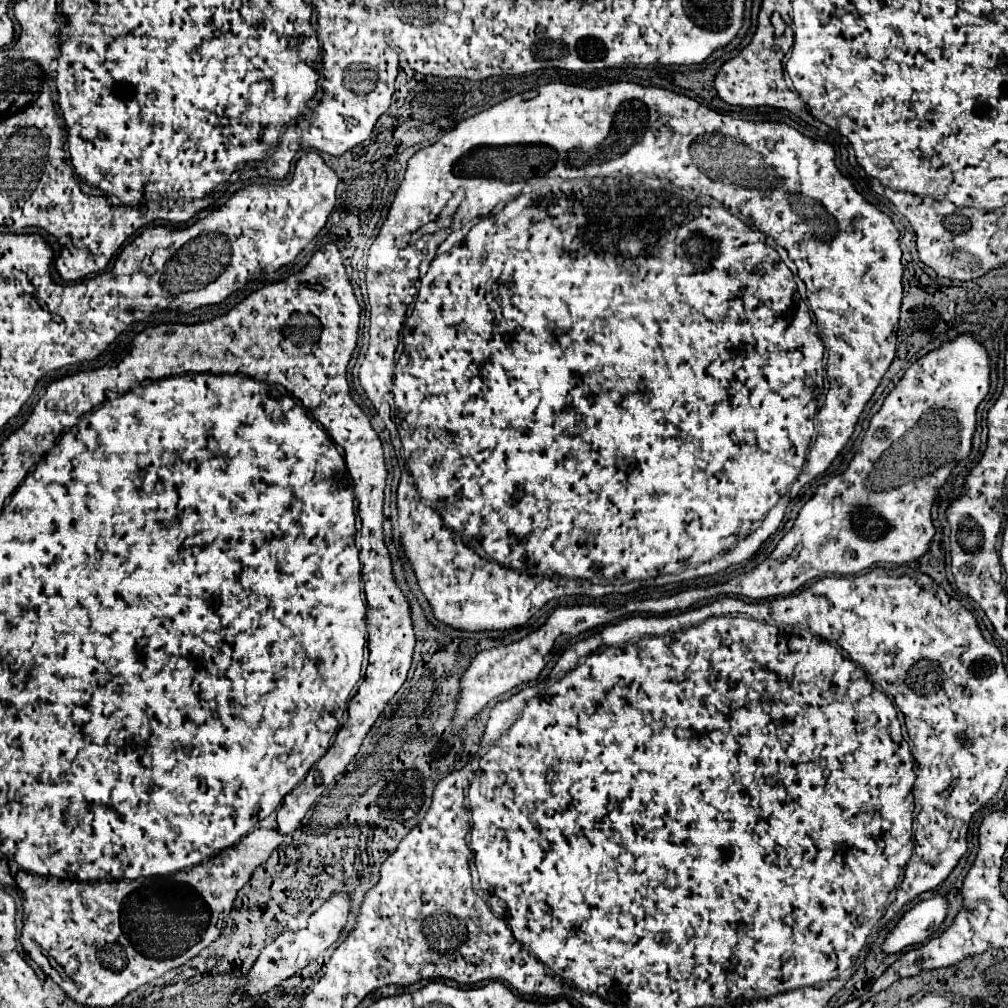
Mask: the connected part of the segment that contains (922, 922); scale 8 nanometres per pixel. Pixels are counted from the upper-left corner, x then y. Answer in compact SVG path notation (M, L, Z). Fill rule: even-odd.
M933 896L929 900L919 902L917 906L903 914L899 924L891 930L891 934L883 942L883 950L891 954L903 952L905 948L915 944L923 944L925 940L929 940L929 936L933 936L939 930L947 912L949 902L945 896Z

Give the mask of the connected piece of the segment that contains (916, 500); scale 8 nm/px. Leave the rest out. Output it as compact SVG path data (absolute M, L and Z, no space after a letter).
M959 334L911 364L895 390L885 398L881 410L871 418L861 448L849 468L817 488L813 498L801 508L791 532L781 538L773 554L763 564L737 576L733 582L729 580L723 584L725 590L719 588L719 592L755 600L789 596L809 580L829 574L857 574L875 562L909 564L925 556L935 536L931 510L937 502L941 486L957 466L959 456L969 456L973 448L977 422L975 412L989 392L989 374L989 352L973 334Z

